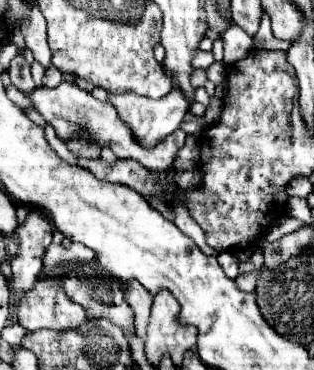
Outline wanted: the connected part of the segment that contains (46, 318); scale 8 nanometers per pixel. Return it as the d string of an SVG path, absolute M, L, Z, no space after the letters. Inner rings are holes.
M41 278L17 306L17 320L27 330L79 328L87 322L83 306L73 302L63 290L61 278Z

